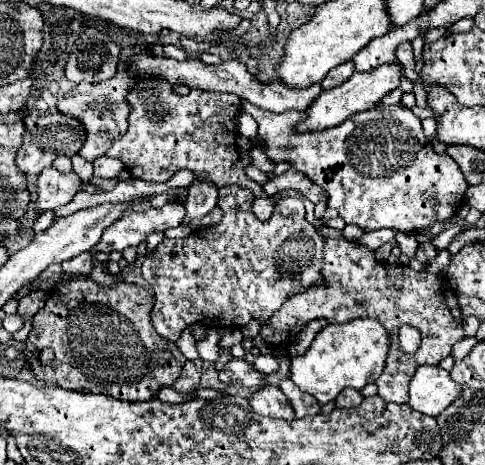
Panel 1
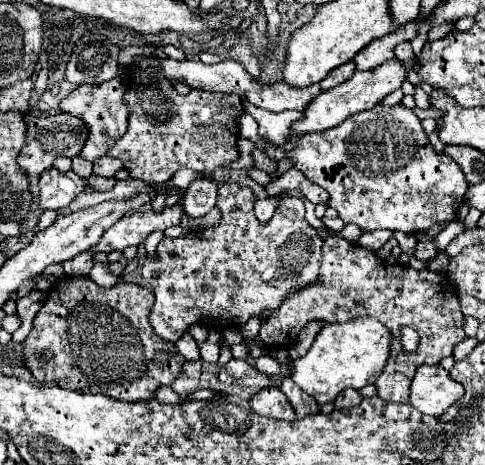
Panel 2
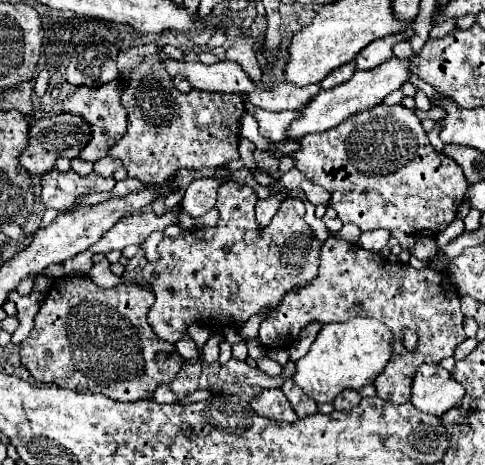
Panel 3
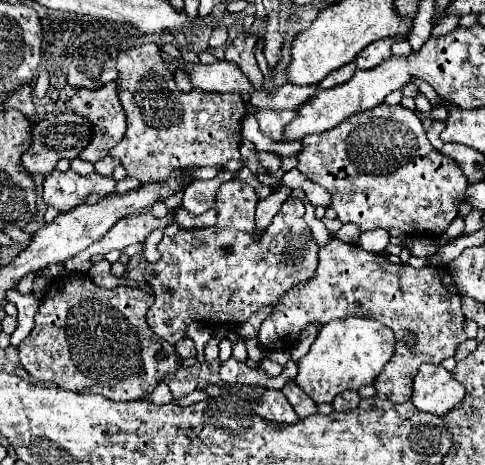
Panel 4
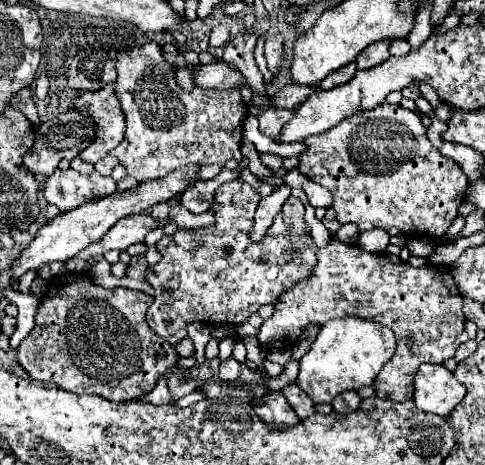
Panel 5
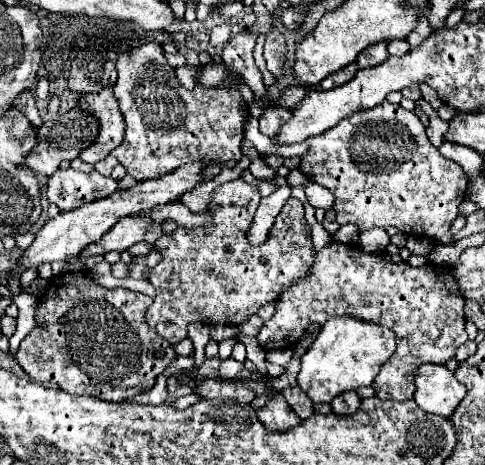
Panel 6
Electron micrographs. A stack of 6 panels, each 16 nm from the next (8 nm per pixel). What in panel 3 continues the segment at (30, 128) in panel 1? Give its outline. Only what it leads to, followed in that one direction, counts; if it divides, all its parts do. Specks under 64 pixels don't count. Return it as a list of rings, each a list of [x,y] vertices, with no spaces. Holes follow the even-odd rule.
[[[62,112],[50,118],[36,118],[36,116],[34,118],[26,116],[26,118],[28,118],[28,144],[20,154],[20,166],[32,176],[52,170],[54,160],[60,156],[76,158],[84,148],[84,144],[88,142],[88,124],[84,124],[80,116]]]

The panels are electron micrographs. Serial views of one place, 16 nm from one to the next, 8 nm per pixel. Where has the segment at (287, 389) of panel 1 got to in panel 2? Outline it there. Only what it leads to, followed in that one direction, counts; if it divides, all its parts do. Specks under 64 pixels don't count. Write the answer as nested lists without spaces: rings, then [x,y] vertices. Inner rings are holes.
[[[290,378],[282,380],[280,390],[286,394],[286,398],[292,404],[292,408],[294,408],[298,418],[304,418],[308,414],[318,414],[320,412],[320,406],[316,404],[316,400],[312,400],[306,392],[300,392],[300,388]]]

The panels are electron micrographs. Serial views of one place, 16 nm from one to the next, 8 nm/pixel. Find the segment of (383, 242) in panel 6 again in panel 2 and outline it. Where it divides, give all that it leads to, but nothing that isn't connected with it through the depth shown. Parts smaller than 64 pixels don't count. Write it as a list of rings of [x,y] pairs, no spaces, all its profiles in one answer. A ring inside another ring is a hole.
[[[374,230],[374,232],[364,232],[364,234],[360,236],[358,244],[374,252],[374,250],[382,248],[382,246],[384,246],[388,240],[392,240],[392,238],[394,238],[394,232],[392,232],[392,230]]]

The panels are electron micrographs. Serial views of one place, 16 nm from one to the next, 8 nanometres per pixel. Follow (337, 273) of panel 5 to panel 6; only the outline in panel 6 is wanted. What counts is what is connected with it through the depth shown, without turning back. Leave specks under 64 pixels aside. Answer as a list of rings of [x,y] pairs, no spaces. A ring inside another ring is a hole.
[[[332,240],[318,250],[312,272],[282,292],[274,316],[264,322],[258,344],[264,350],[286,350],[294,346],[310,324],[324,324],[328,318],[354,316],[388,326],[396,334],[394,358],[384,364],[374,380],[376,396],[382,400],[410,400],[414,396],[414,376],[424,362],[444,364],[454,358],[456,348],[468,340],[464,332],[464,298],[448,266],[424,264],[412,268],[408,262],[394,264],[384,252],[370,254],[358,244]]]

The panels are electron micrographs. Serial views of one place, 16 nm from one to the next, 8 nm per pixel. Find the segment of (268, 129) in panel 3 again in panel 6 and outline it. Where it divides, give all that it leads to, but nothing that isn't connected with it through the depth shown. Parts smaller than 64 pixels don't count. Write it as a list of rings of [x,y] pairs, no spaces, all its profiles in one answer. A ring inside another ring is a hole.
[[[268,108],[268,110],[264,110],[264,114],[258,118],[260,120],[260,132],[270,136],[270,138],[276,138],[276,132],[280,132],[282,124],[288,122],[290,116],[292,116],[292,112],[286,110],[286,108]]]

